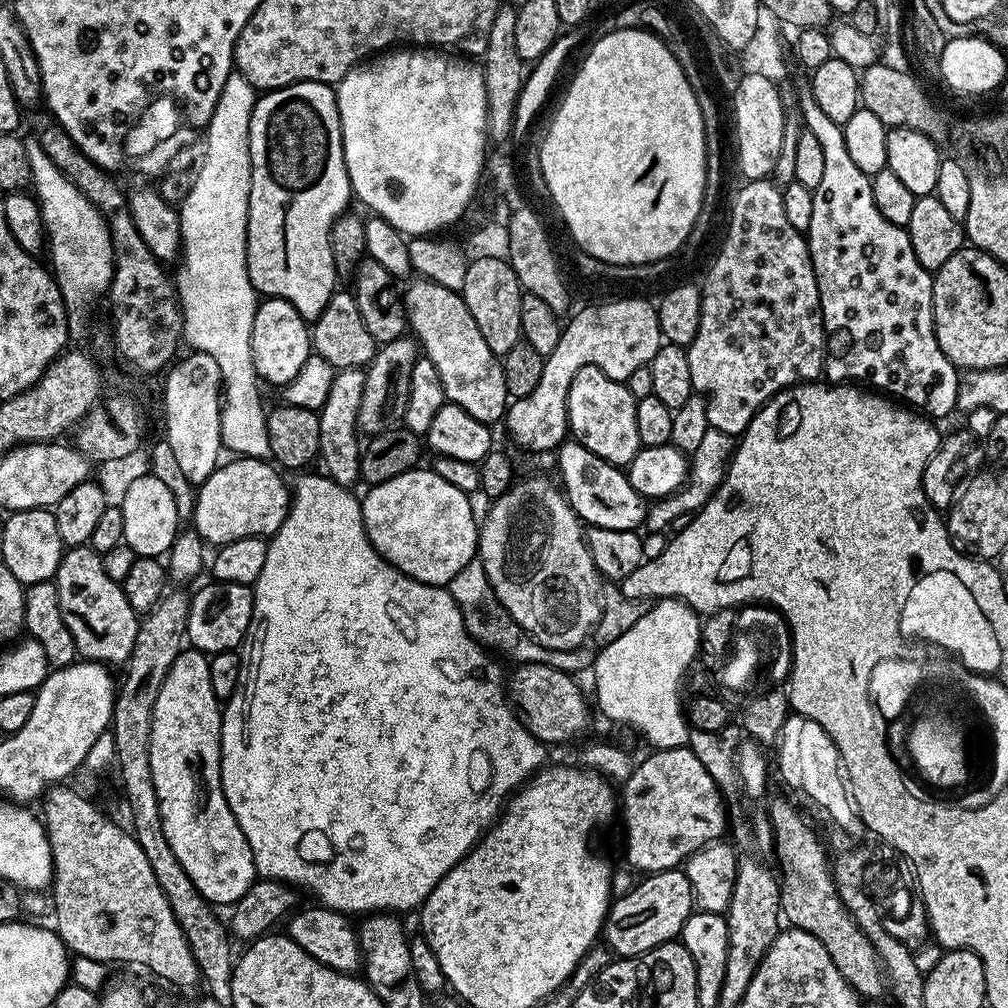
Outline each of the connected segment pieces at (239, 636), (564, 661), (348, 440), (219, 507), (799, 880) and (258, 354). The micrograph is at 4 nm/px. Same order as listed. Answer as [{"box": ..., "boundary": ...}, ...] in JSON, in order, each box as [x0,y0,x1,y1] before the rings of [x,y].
[{"box":[187,583,252,654],"boundary":[[[211,583],[191,593],[187,643],[205,654],[239,649],[252,627],[252,588],[246,584]]]},{"box":[446,558,594,674],"boundary":[[[473,558],[469,564],[462,566],[458,574],[446,585],[449,592],[456,599],[456,605],[460,607],[460,613],[464,615],[464,625],[470,635],[476,639],[485,649],[493,653],[501,652],[504,656],[513,656],[516,662],[526,664],[549,664],[558,670],[569,674],[579,673],[579,668],[584,668],[593,663],[594,656],[581,646],[571,652],[566,650],[550,650],[537,644],[528,633],[523,632],[517,624],[512,621],[508,611],[496,601],[492,593],[490,582],[486,578],[486,570],[478,558]]]},{"box":[319,368,365,489],"boundary":[[[341,368],[337,371],[334,382],[330,386],[330,394],[324,407],[319,409],[321,424],[321,442],[319,459],[324,459],[323,471],[334,482],[351,489],[352,483],[360,480],[360,453],[362,451],[362,436],[358,431],[358,410],[362,406],[362,390],[364,389],[365,369]]]},{"box":[194,456,290,546],"boundary":[[[241,456],[239,458],[232,458],[229,464],[221,463],[213,473],[206,478],[204,484],[201,484],[198,491],[195,493],[196,498],[196,508],[194,515],[194,529],[201,536],[205,545],[208,546],[219,546],[221,544],[229,544],[234,542],[238,538],[246,538],[247,536],[259,536],[261,538],[270,538],[273,536],[277,530],[282,526],[282,522],[286,518],[290,507],[290,484],[289,481],[284,481],[280,474],[282,474],[281,469],[277,467],[275,463],[269,462],[268,460],[256,460],[254,457]]]},{"box":[766,798,887,999],"boundary":[[[784,798],[776,799],[770,808],[767,807],[766,813],[773,830],[774,856],[785,870],[780,880],[780,911],[783,919],[791,927],[814,934],[829,951],[838,972],[863,999],[885,997],[887,985],[881,961],[871,940],[842,902],[832,874],[830,856],[827,856],[819,838],[804,822],[797,808]]]},{"box":[252,298,312,385],"boundary":[[[264,298],[257,303],[252,327],[252,357],[259,379],[265,385],[289,384],[298,374],[298,370],[306,366],[312,351],[309,321],[302,319],[290,302]]]}]

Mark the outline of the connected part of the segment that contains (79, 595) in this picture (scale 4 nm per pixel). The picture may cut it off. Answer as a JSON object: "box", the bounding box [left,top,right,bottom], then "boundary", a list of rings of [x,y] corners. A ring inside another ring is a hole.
{"box":[54,546,141,666],"boundary":[[[88,546],[69,547],[63,553],[57,567],[54,583],[58,590],[62,618],[66,622],[66,630],[70,630],[70,634],[74,638],[77,653],[88,662],[105,666],[127,665],[130,654],[134,650],[134,638],[138,638],[141,617],[130,606],[130,602],[126,602],[123,587],[117,581],[112,580],[110,574],[106,574],[101,553],[92,551]]]}

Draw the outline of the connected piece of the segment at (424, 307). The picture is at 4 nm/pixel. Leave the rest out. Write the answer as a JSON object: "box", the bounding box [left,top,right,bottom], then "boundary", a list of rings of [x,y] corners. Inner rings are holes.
{"box":[402,278,510,426],"boundary":[[[416,278],[412,282],[413,284],[402,292],[404,313],[408,316],[408,328],[418,341],[423,355],[430,362],[434,362],[434,370],[438,370],[438,378],[442,378],[445,401],[462,406],[462,410],[466,410],[470,418],[478,418],[478,422],[483,424],[492,426],[495,425],[495,420],[503,421],[510,403],[504,365],[501,357],[494,355],[490,346],[486,346],[486,338],[482,338],[482,330],[478,330],[478,322],[474,322],[474,314],[470,314],[463,295],[459,291],[439,285],[436,281]]]}

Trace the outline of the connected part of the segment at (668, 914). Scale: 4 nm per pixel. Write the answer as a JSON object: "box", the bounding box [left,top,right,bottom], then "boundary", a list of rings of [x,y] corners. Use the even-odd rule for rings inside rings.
{"box":[602,871,694,958],"boundary":[[[687,871],[654,872],[641,880],[644,881],[634,885],[625,896],[617,895],[611,901],[608,919],[602,929],[607,947],[620,958],[642,956],[659,944],[675,941],[694,911],[692,883],[688,880]]]}

